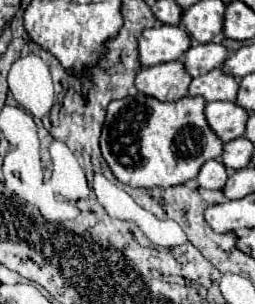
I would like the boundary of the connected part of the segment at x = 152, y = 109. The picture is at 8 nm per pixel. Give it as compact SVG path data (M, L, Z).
M138 93L134 97L118 99L108 105L106 123L100 137L100 149L104 159L108 161L112 173L118 181L130 187L176 187L190 179L194 179L200 171L200 167L208 159L218 159L224 151L222 139L210 129L206 117L204 117L206 99L204 97L182 97L174 103L162 103L154 97L148 97L144 93Z

